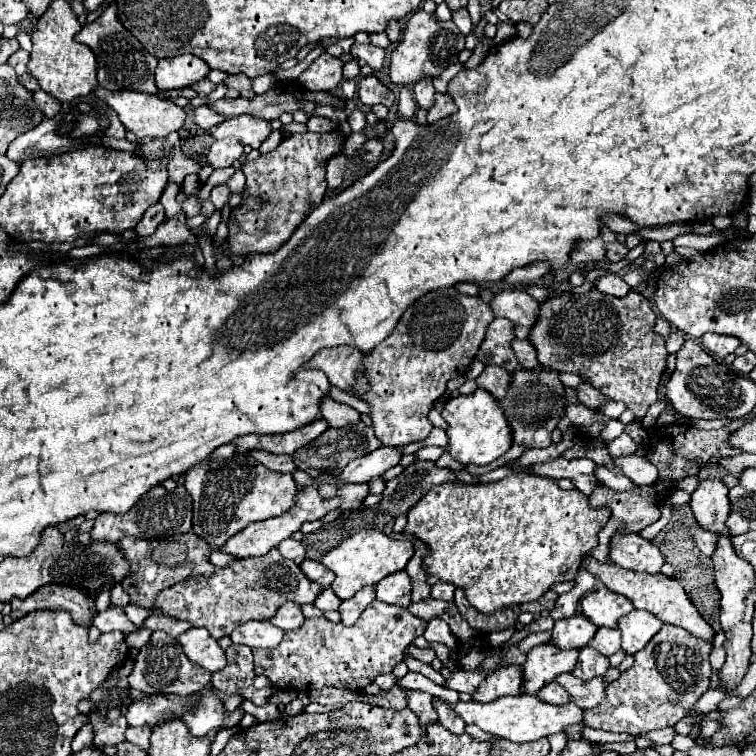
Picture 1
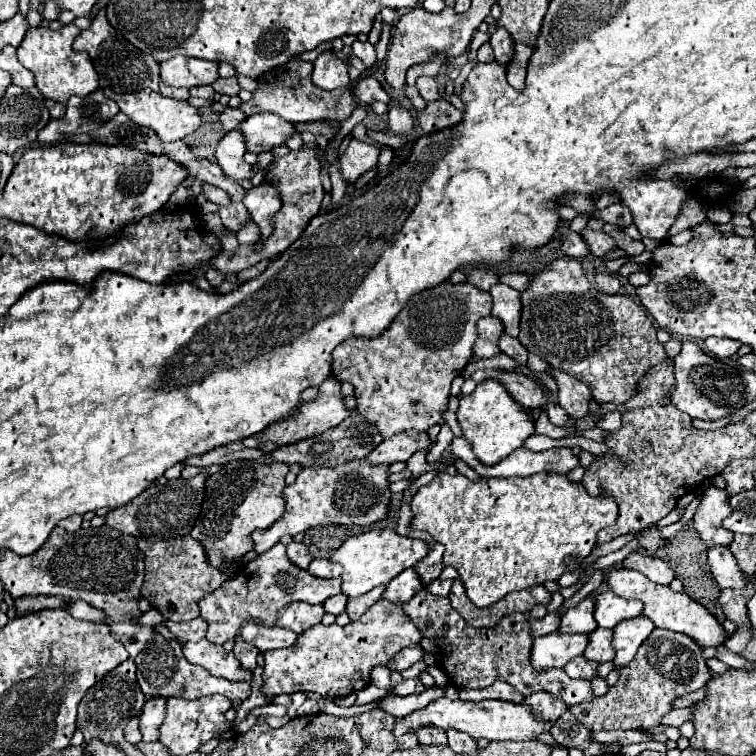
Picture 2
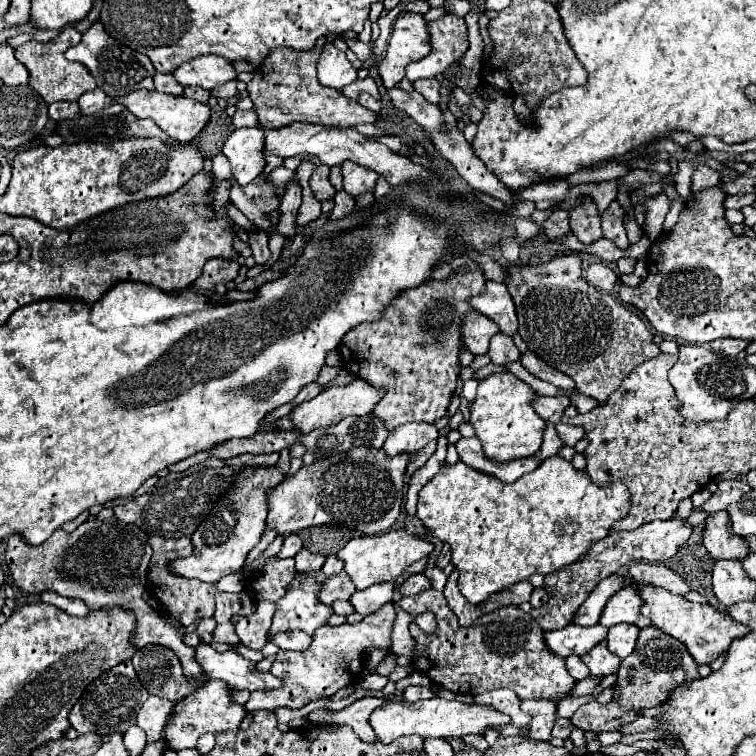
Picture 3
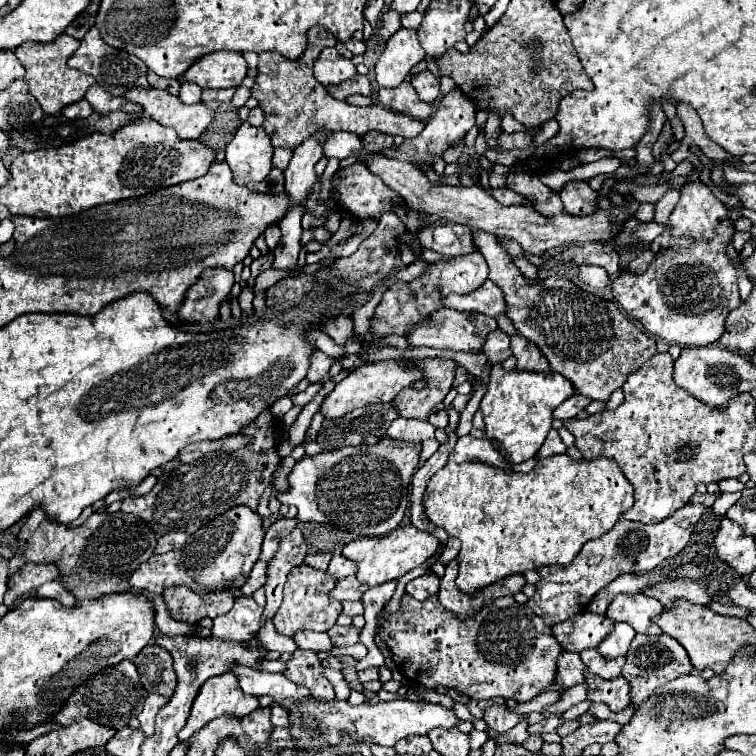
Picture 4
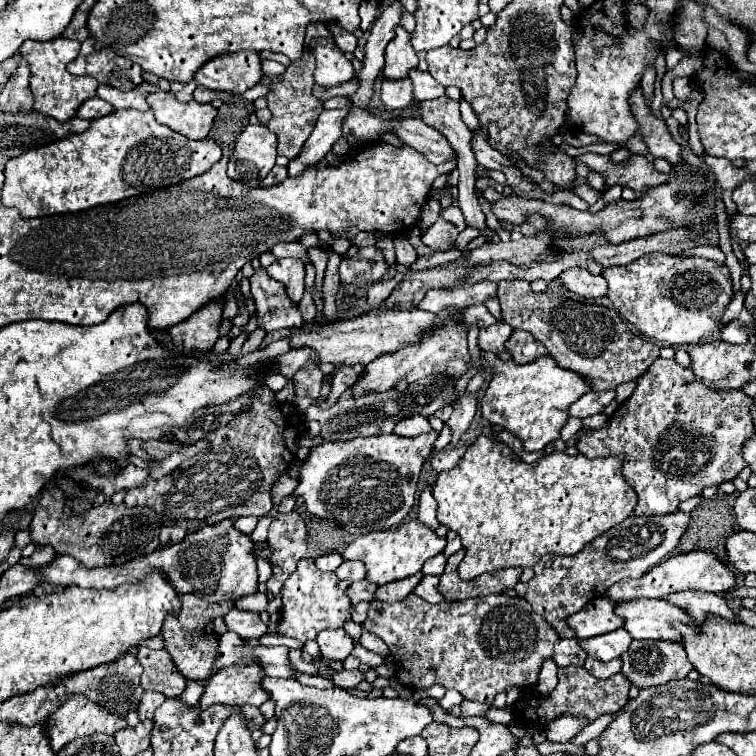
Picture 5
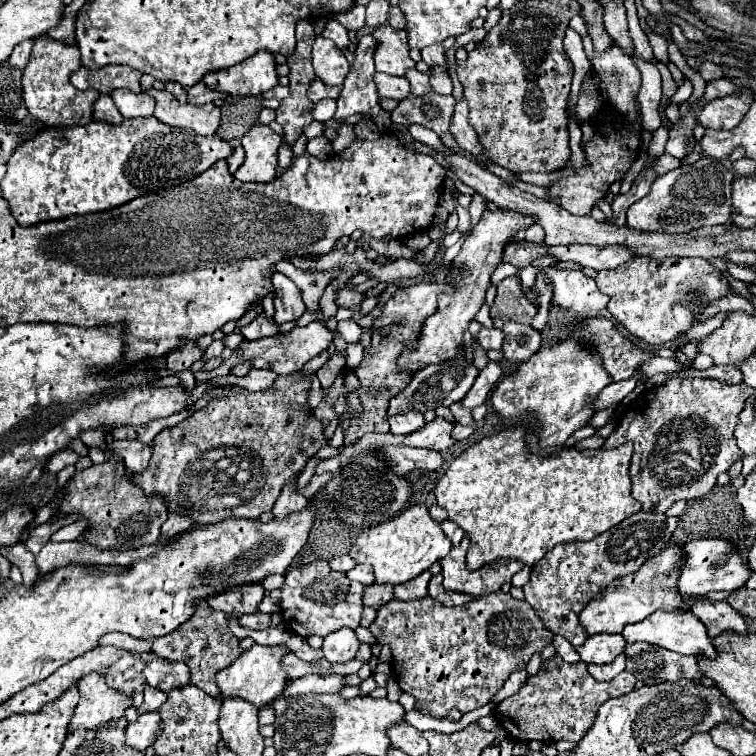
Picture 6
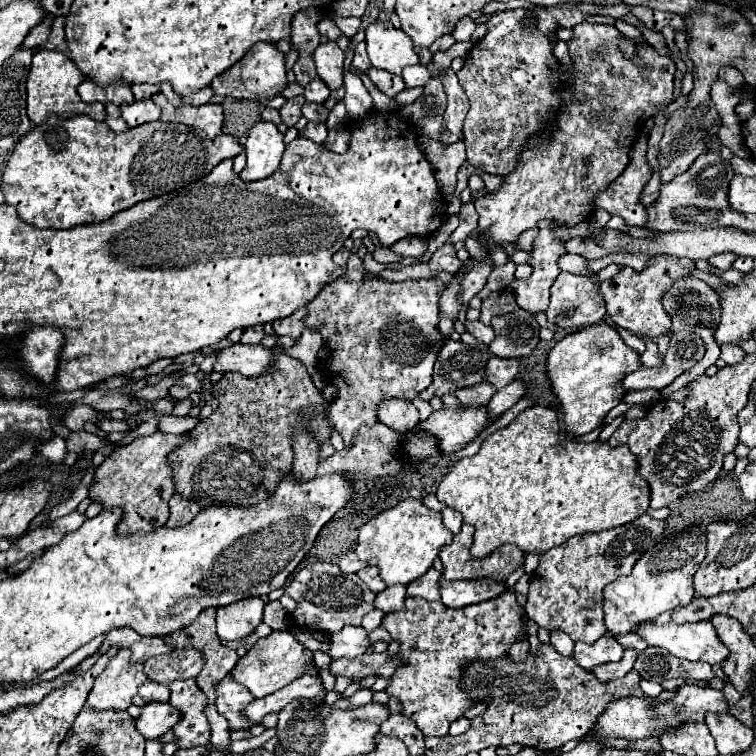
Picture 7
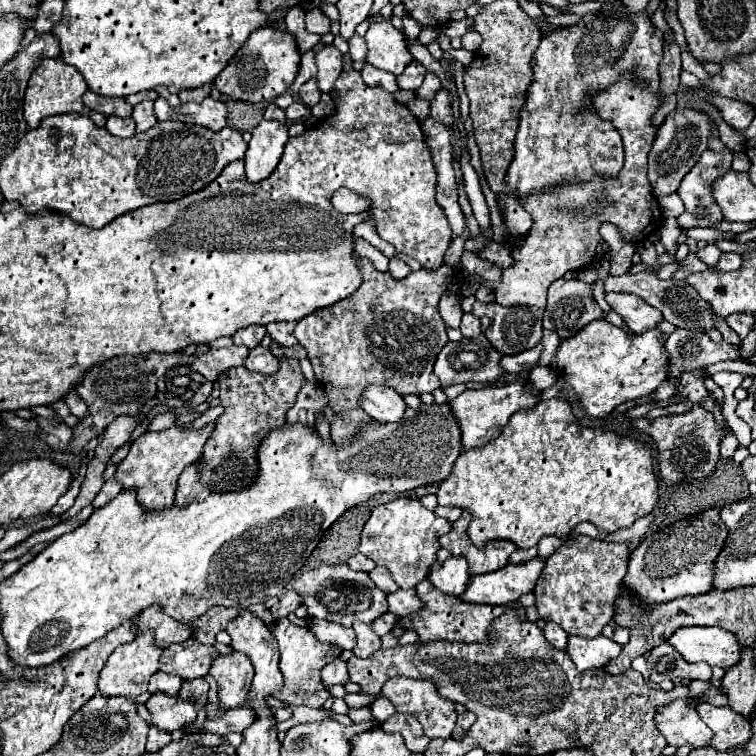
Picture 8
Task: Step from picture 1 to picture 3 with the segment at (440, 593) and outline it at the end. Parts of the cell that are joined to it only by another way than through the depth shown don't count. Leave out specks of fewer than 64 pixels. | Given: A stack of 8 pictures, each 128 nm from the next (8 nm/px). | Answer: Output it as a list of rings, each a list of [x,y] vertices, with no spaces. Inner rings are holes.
[[[432,568],[432,572],[430,572],[430,582],[432,582],[432,588],[434,590],[444,590],[444,586],[446,586],[446,580],[448,580],[448,576],[442,572],[442,570],[438,570],[438,568]]]

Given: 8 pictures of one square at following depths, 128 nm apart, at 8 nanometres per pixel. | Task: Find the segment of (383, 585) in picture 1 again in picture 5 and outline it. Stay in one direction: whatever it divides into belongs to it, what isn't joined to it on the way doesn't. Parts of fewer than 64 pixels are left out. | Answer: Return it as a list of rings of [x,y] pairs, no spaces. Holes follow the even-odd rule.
[[[424,576],[418,582],[418,588],[414,588],[414,594],[420,596],[420,598],[424,598],[430,604],[440,604],[444,598],[438,592],[438,582],[440,582],[440,576]]]

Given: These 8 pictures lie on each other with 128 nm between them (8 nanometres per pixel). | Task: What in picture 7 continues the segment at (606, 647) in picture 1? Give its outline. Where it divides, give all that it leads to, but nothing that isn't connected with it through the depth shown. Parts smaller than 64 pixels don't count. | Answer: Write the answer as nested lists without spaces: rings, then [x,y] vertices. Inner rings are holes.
[[[626,650],[620,662],[602,664],[598,668],[592,668],[592,672],[602,682],[608,682],[608,680],[614,680],[614,678],[622,678],[622,676],[626,676],[632,670],[632,664],[636,662],[636,656],[638,656],[636,650]]]

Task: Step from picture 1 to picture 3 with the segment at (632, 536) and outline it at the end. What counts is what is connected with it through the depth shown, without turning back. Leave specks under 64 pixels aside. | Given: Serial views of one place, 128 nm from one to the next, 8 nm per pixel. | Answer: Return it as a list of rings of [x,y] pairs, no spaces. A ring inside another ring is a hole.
[[[630,564],[630,576],[632,582],[640,584],[654,584],[660,588],[666,588],[672,594],[684,594],[688,592],[688,584],[672,570],[668,570],[664,564]]]

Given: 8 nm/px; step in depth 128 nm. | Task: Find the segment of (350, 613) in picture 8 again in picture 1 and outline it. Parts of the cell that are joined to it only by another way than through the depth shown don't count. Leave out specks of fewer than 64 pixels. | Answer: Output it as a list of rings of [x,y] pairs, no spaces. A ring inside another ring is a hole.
[[[294,602],[282,604],[282,608],[278,608],[278,612],[276,612],[276,616],[270,618],[270,622],[282,630],[294,630],[302,624],[302,620],[304,620],[304,616],[300,612],[300,606]]]

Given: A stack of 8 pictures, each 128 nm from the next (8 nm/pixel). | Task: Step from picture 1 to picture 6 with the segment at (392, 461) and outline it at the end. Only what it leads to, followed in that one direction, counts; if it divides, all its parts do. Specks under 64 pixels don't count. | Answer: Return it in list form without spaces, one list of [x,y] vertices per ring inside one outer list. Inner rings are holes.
[[[408,412],[408,414],[396,414],[390,420],[390,432],[392,434],[410,434],[416,432],[418,428],[426,426],[424,416],[420,412]]]

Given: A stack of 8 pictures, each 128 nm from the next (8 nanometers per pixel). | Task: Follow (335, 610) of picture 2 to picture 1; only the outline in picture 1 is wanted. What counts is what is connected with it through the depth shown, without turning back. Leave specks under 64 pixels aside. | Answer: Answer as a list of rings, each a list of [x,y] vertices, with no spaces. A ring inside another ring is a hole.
[[[324,588],[322,594],[318,594],[318,600],[314,600],[314,606],[320,610],[338,610],[342,600],[332,592],[332,588]]]

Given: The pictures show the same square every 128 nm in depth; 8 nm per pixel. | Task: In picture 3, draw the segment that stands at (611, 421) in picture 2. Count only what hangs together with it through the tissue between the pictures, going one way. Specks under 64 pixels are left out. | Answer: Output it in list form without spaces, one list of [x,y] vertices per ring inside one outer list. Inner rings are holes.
[[[536,394],[532,400],[532,406],[536,408],[538,416],[542,416],[546,422],[558,424],[562,422],[564,408],[570,404],[570,400],[566,396],[544,396],[544,394]]]

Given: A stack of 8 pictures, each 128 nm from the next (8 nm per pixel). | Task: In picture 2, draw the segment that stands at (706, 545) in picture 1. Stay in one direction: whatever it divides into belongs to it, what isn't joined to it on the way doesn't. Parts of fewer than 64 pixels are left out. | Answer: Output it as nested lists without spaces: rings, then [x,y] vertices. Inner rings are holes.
[[[714,546],[708,548],[708,564],[710,570],[720,584],[720,588],[742,588],[744,578],[742,572],[732,556],[732,552],[726,546]]]

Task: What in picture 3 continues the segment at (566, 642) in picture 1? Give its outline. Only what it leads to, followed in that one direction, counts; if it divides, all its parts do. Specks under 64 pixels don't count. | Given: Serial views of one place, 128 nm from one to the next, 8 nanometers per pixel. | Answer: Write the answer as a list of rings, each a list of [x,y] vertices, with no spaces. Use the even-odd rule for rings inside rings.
[[[608,576],[606,580],[602,580],[598,584],[598,588],[594,588],[594,592],[590,592],[590,596],[586,598],[586,604],[582,604],[582,608],[578,608],[572,622],[578,624],[578,626],[594,626],[594,624],[598,624],[598,618],[600,618],[600,614],[604,610],[604,604],[620,588],[622,588],[622,576]]]

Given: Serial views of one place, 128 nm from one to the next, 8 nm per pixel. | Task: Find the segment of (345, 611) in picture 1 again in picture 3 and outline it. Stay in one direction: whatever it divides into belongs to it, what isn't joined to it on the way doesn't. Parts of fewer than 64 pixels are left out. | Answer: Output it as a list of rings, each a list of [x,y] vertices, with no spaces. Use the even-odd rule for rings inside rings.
[[[374,584],[366,590],[354,592],[354,596],[350,598],[350,604],[354,606],[354,610],[362,616],[368,616],[372,612],[376,612],[382,604],[392,600],[392,592],[394,592],[394,584]]]

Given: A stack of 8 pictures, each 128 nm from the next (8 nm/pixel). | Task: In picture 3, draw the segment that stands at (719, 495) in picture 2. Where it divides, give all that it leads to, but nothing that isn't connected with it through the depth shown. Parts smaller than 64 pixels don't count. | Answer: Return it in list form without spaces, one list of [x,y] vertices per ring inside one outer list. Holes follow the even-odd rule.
[[[712,512],[704,522],[704,546],[714,558],[736,558],[742,560],[748,552],[748,546],[742,538],[730,532],[728,512]]]

